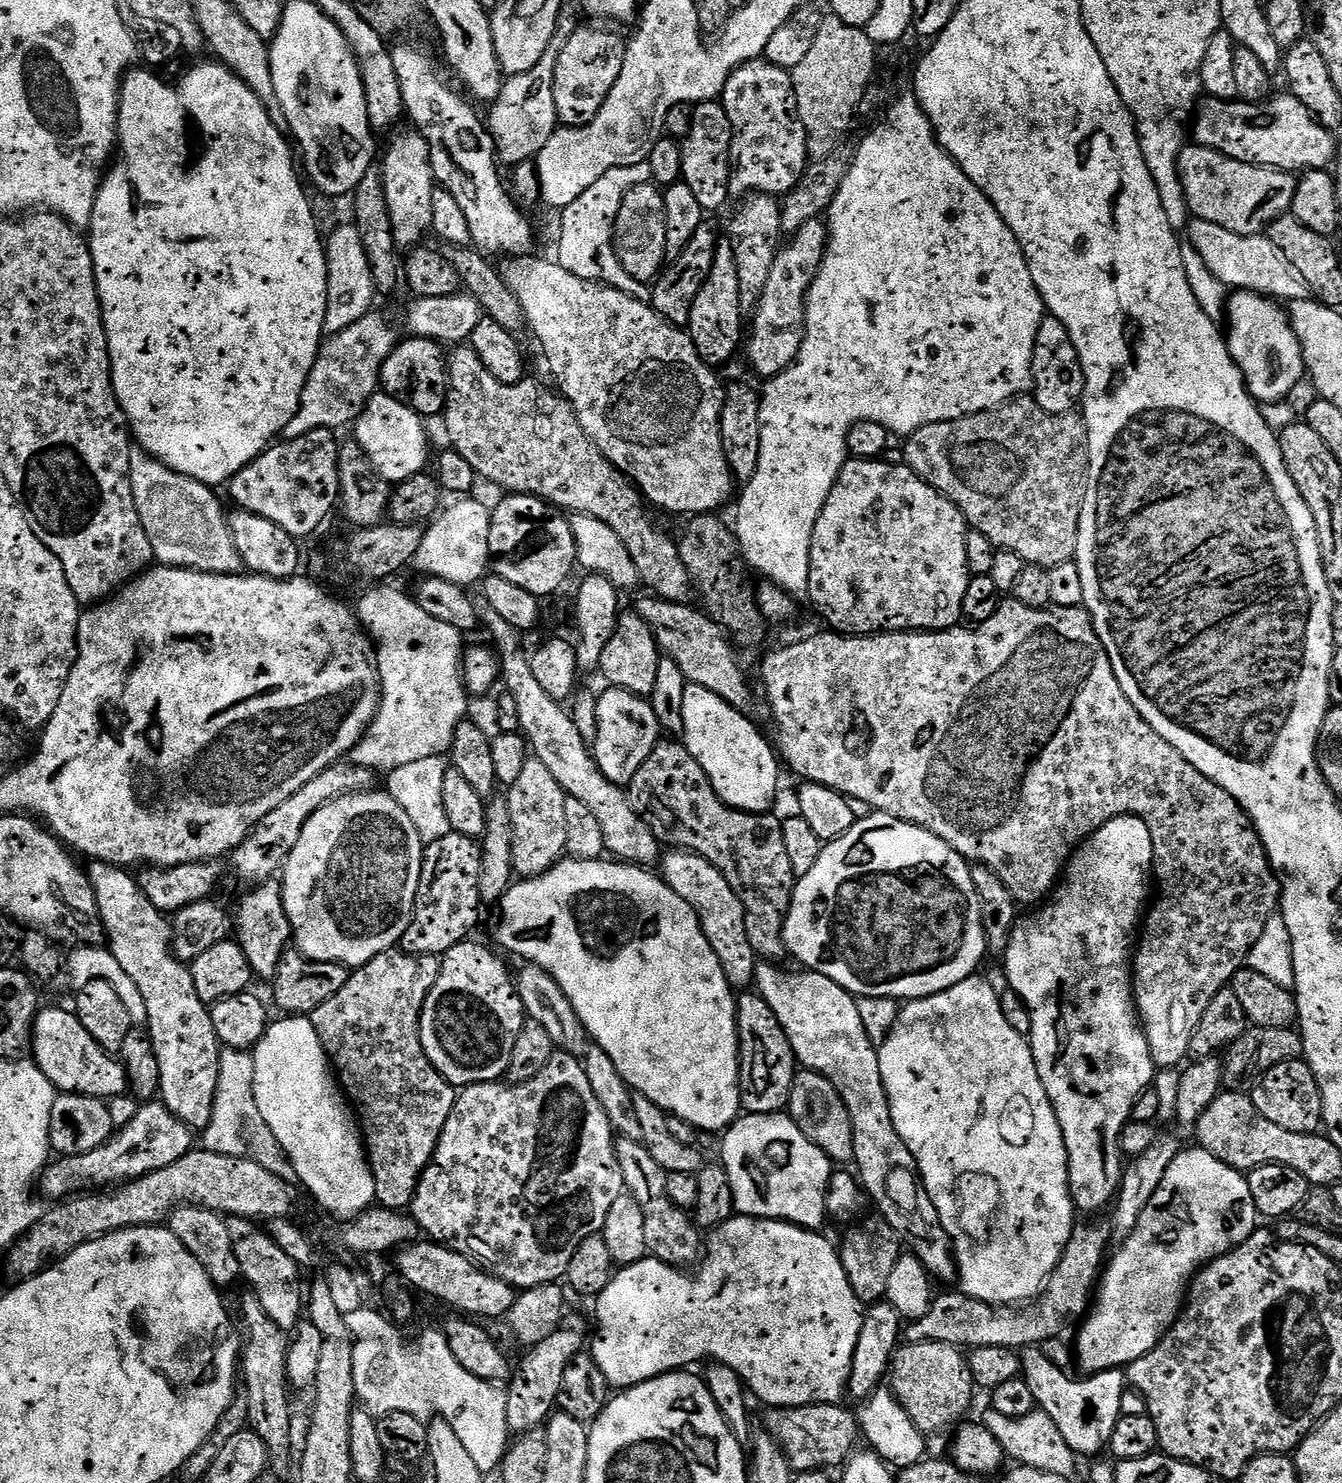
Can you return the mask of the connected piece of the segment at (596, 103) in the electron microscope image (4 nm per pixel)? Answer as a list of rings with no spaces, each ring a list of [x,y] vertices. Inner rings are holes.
[[[581,26],[574,34],[570,34],[570,42],[562,46],[562,50],[556,59],[554,66],[554,106],[556,107],[556,119],[563,127],[581,128],[586,126],[602,110],[602,102],[614,90],[614,82],[618,82],[618,74],[622,74],[622,62],[624,61],[625,37],[620,37],[612,29],[612,26],[600,26],[604,28],[587,28]]]

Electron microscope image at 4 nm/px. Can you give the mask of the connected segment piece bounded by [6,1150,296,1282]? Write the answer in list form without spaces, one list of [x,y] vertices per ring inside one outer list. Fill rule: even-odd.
[[[193,1150],[178,1158],[178,1162],[162,1166],[162,1170],[121,1183],[117,1192],[100,1190],[95,1194],[80,1194],[49,1207],[43,1218],[7,1249],[8,1276],[12,1282],[29,1280],[88,1240],[123,1228],[163,1225],[182,1204],[199,1204],[225,1217],[244,1216],[255,1221],[291,1217],[296,1208],[296,1192],[288,1183],[285,1177],[266,1170],[266,1166],[258,1166],[249,1156]]]

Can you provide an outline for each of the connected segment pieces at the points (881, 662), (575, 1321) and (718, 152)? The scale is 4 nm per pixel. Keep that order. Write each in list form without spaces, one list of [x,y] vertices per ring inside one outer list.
[[[1008,598],[1005,599],[1003,604],[998,606],[998,610],[993,616],[986,618],[986,622],[972,624],[971,626],[942,628],[938,632],[909,630],[906,632],[878,632],[875,634],[845,634],[835,630],[823,631],[818,633],[817,636],[808,636],[805,640],[798,641],[797,644],[788,644],[785,648],[780,648],[777,652],[770,653],[765,658],[764,665],[760,668],[760,676],[764,679],[764,692],[768,695],[768,704],[772,707],[773,718],[776,719],[776,732],[780,735],[780,748],[778,744],[779,755],[786,764],[788,762],[789,766],[801,776],[799,778],[801,781],[812,781],[824,787],[832,788],[834,791],[840,792],[841,795],[851,798],[856,802],[857,800],[865,800],[869,804],[867,806],[869,809],[884,812],[887,816],[893,816],[899,820],[905,820],[906,822],[917,824],[926,830],[930,830],[938,838],[942,838],[952,848],[958,850],[964,856],[965,860],[972,864],[984,864],[987,868],[994,870],[1002,878],[1005,886],[1012,891],[1012,896],[1021,905],[1039,905],[1055,889],[1058,881],[1061,879],[1064,865],[1068,863],[1069,858],[1072,857],[1072,853],[1080,847],[1080,843],[1083,840],[1087,840],[1095,829],[1102,827],[1108,820],[1113,820],[1116,816],[1127,816],[1131,814],[1142,817],[1146,822],[1146,826],[1150,826],[1150,834],[1152,835],[1152,859],[1154,861],[1154,884],[1155,887],[1160,887],[1160,897],[1157,900],[1155,897],[1154,903],[1147,909],[1146,919],[1143,921],[1142,931],[1138,936],[1138,947],[1134,952],[1134,995],[1136,997],[1136,1011],[1139,1015],[1146,1038],[1148,1039],[1152,1061],[1155,1062],[1157,1069],[1179,1069],[1189,1059],[1192,1051],[1194,1030],[1198,1030],[1198,1022],[1202,1022],[1202,1014],[1206,1014],[1206,1006],[1210,1006],[1210,1002],[1214,1002],[1214,994],[1218,994],[1226,986],[1231,985],[1232,977],[1235,976],[1238,969],[1245,967],[1254,942],[1258,942],[1258,938],[1262,938],[1262,930],[1266,926],[1266,922],[1270,922],[1270,918],[1277,915],[1280,906],[1280,882],[1277,880],[1275,872],[1272,871],[1272,867],[1268,861],[1268,855],[1260,841],[1260,835],[1256,832],[1256,828],[1252,824],[1252,819],[1242,810],[1240,803],[1230,794],[1226,794],[1226,790],[1222,790],[1222,786],[1210,782],[1210,778],[1206,778],[1198,770],[1194,770],[1194,766],[1190,766],[1190,762],[1186,762],[1186,758],[1182,758],[1182,754],[1178,750],[1174,750],[1174,746],[1170,746],[1170,742],[1166,742],[1166,738],[1159,736],[1144,721],[1142,714],[1138,714],[1138,710],[1134,710],[1130,698],[1126,698],[1122,686],[1118,686],[1118,678],[1114,674],[1114,666],[1110,662],[1110,658],[1098,638],[1096,627],[1092,624],[1092,616],[1083,607],[1058,608],[1052,606],[1047,608],[1031,608],[1030,606],[1022,606],[1017,600]]]
[[[572,1314],[565,1315],[563,1322],[558,1326],[558,1330],[554,1330],[554,1334],[550,1334],[550,1338],[546,1338],[546,1342],[536,1345],[535,1348],[527,1349],[523,1353],[525,1355],[524,1361],[518,1364],[506,1384],[508,1393],[506,1422],[508,1423],[509,1433],[535,1432],[553,1415],[554,1409],[557,1407],[558,1390],[562,1390],[562,1374],[566,1374],[566,1366],[570,1366],[573,1358],[580,1352],[585,1351],[586,1340],[584,1344],[584,1335],[587,1334],[588,1328],[590,1332],[589,1321],[587,1324],[582,1317],[572,1316]]]
[[[723,103],[695,105],[688,135],[682,140],[682,183],[694,190],[698,206],[712,214],[730,200],[728,183],[732,177],[732,127]]]

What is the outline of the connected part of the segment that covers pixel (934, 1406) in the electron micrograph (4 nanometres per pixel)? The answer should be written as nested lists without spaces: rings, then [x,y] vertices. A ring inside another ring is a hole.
[[[942,1342],[901,1345],[893,1356],[890,1388],[912,1422],[926,1436],[932,1436],[956,1421],[959,1423],[976,1394],[975,1380],[965,1353]]]

